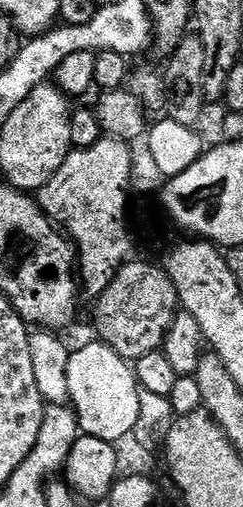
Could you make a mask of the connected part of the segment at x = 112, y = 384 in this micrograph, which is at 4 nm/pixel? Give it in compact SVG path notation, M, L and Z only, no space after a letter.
M102 342L88 343L69 354L67 376L70 407L76 414L76 422L83 434L113 444L133 434L139 417L140 387L133 368L118 353Z

